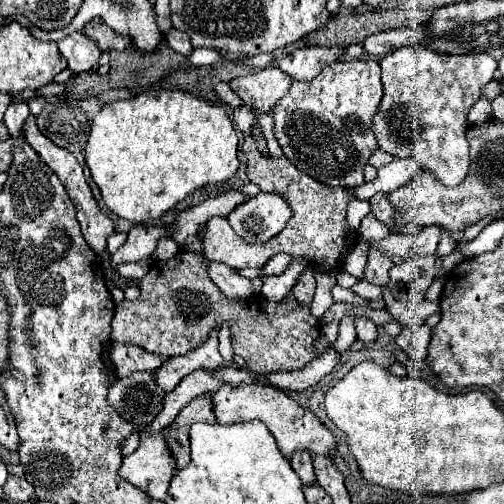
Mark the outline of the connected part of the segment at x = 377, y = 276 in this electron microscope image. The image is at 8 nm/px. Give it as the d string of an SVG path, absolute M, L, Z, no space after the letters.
M371 246L369 248L369 262L365 268L365 280L377 286L385 286L389 282L389 270L393 268L393 256L389 256L387 252Z

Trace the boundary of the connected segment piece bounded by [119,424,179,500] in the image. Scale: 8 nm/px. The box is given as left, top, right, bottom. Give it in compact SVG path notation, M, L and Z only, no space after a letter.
M151 424L139 426L139 430L137 430L139 432L139 448L133 454L123 458L123 464L121 464L121 470L119 470L119 474L125 480L139 486L141 490L145 490L155 500L165 500L167 498L169 480L179 470L179 468L175 468L175 460L171 460L171 452L167 452L167 438L165 438L167 428L169 426L165 426L161 432L151 432Z

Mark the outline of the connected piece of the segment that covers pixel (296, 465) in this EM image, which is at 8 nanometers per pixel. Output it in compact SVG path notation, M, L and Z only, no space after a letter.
M295 452L295 456L291 456L291 466L299 474L299 478L305 486L317 484L317 476L315 476L315 470L313 470L313 460L307 452Z

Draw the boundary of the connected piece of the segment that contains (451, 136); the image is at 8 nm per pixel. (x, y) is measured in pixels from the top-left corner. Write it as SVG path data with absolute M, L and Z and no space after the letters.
M423 46L415 48L397 48L387 54L381 62L381 82L383 82L383 100L379 112L373 118L373 130L377 134L379 148L387 150L393 156L411 156L417 160L419 168L431 170L437 180L445 186L457 186L469 170L469 144L465 140L467 132L467 114L471 106L481 98L481 90L493 80L493 58L489 54L441 54Z

